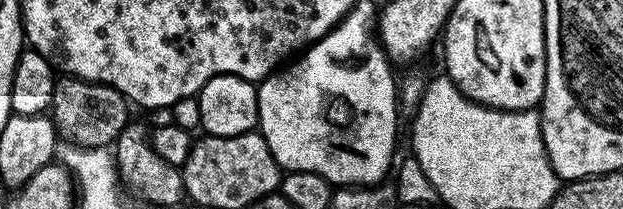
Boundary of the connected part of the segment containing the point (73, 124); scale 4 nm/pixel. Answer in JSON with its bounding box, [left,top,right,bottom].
[50,78,129,148]

